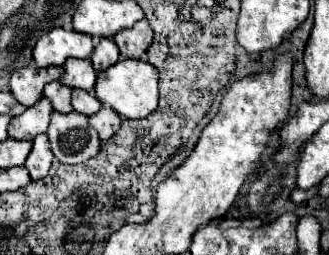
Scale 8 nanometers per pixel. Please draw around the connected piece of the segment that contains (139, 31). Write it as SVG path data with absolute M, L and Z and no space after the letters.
M141 20L133 28L121 30L119 34L115 34L113 40L121 50L121 58L141 58L153 40L151 34L153 34L153 30L151 30L149 22Z

